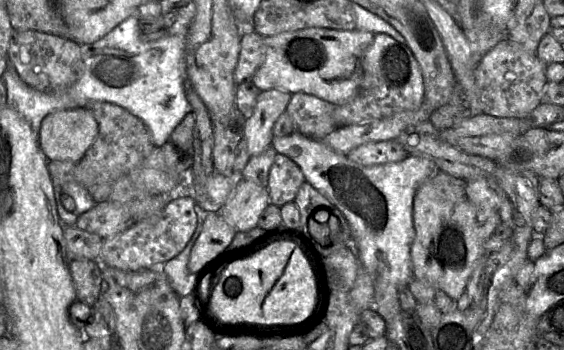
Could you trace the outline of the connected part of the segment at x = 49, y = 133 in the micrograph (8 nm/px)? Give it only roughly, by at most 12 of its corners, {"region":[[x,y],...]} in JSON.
{"region":[[83,107],[42,120],[48,161],[77,163],[94,143],[98,122]]}

